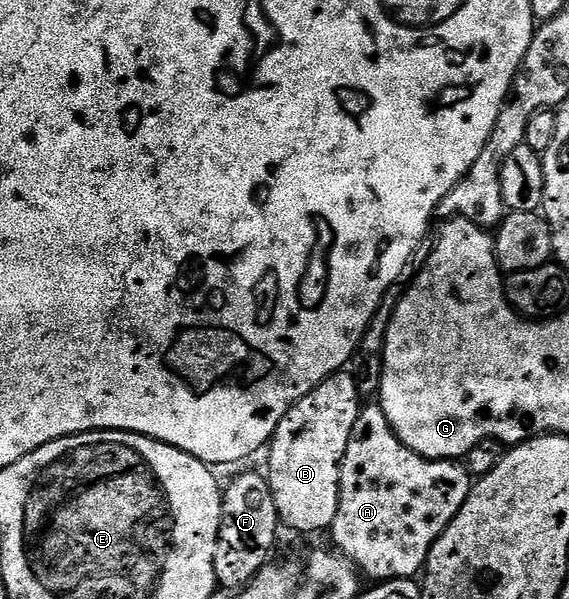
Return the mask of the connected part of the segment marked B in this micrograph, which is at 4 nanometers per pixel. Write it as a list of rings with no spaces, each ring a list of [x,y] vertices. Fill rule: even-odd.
[[[338,372],[332,374],[326,382],[321,382],[307,396],[303,396],[303,400],[294,404],[285,413],[283,420],[279,420],[279,428],[275,428],[273,440],[267,447],[267,477],[282,527],[290,526],[301,534],[317,534],[320,530],[328,531],[332,527],[335,512],[339,508],[341,465],[345,459],[347,444],[351,440],[351,428],[355,428],[355,420],[362,405],[361,390],[357,387],[356,380],[349,372]]]

